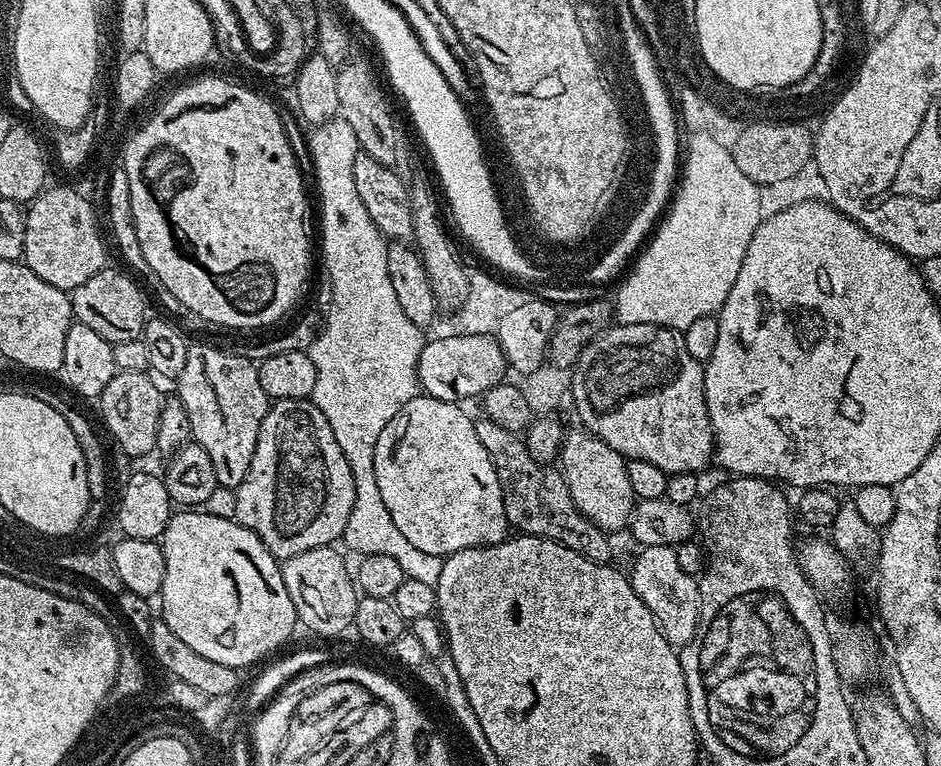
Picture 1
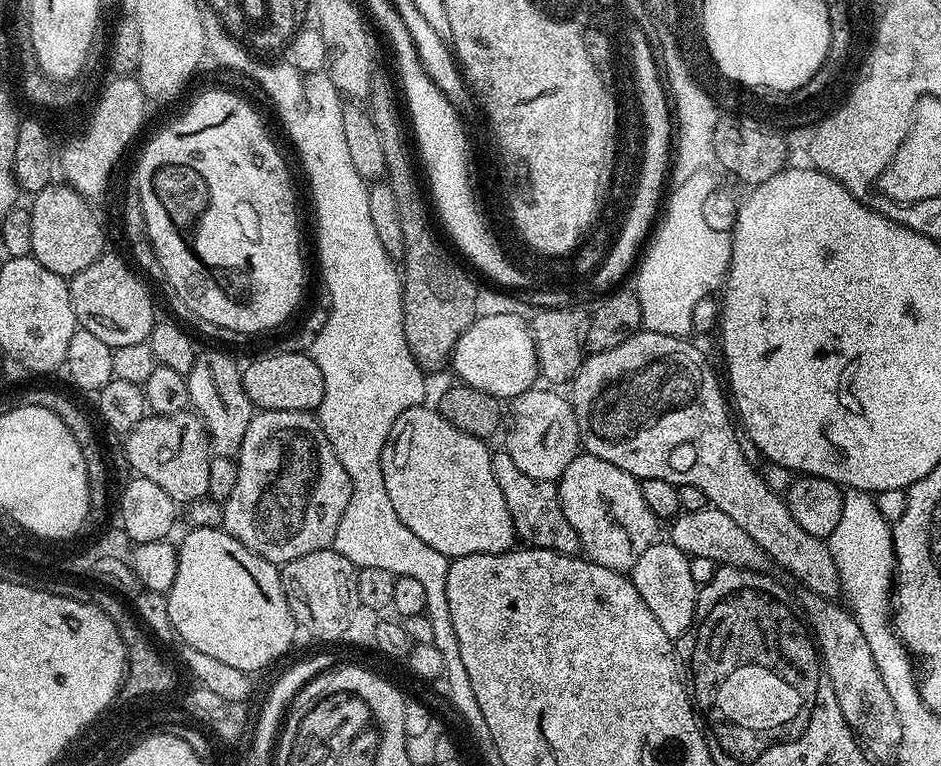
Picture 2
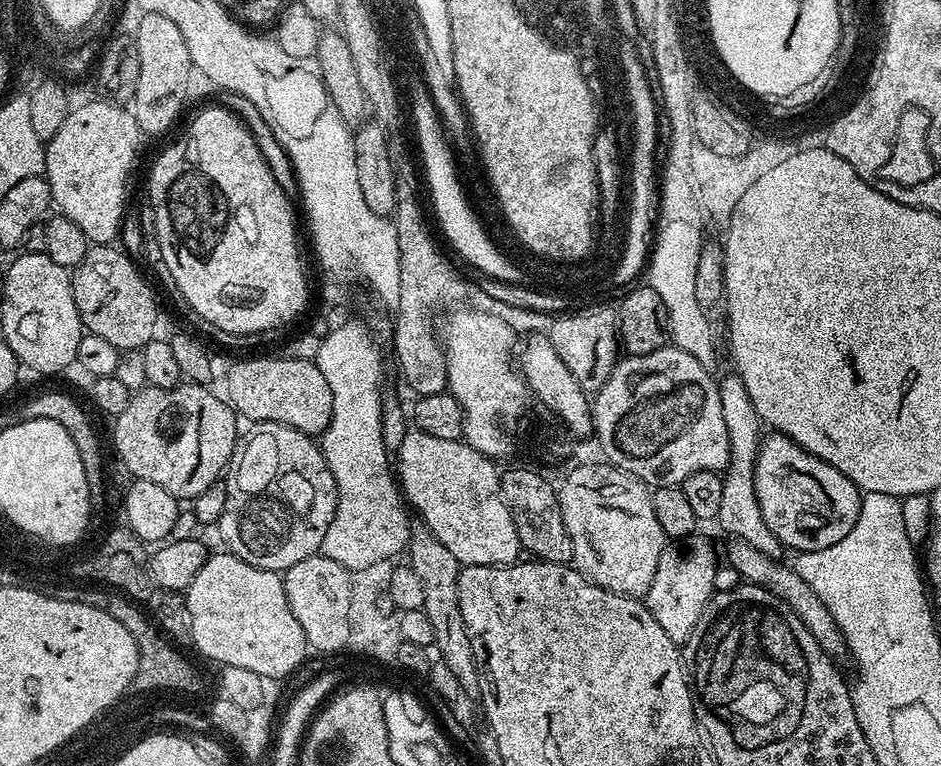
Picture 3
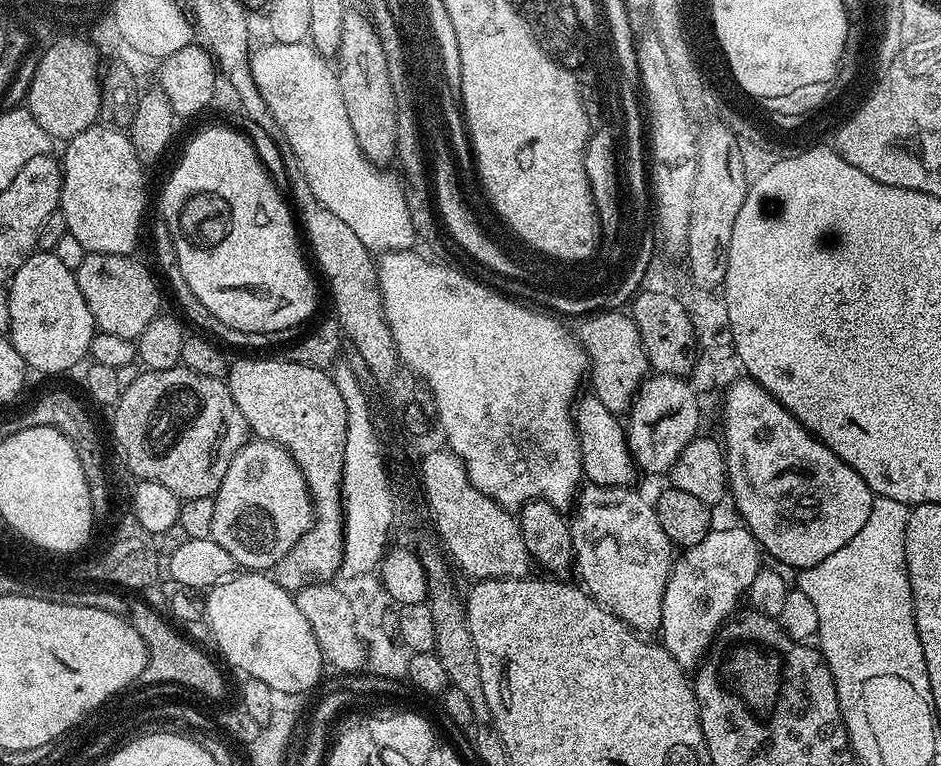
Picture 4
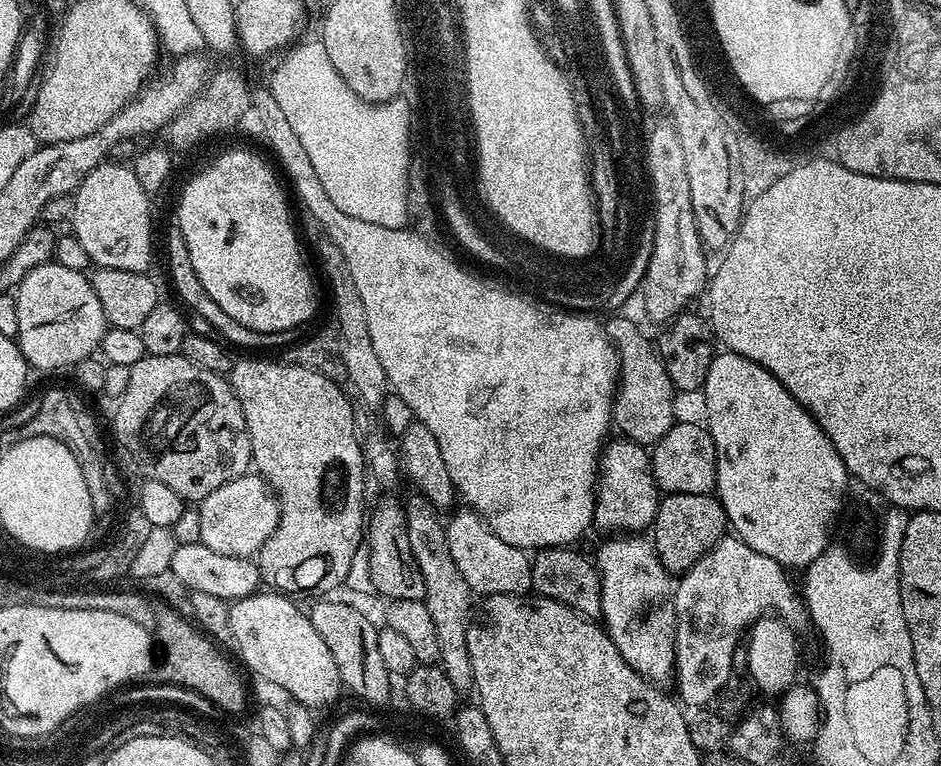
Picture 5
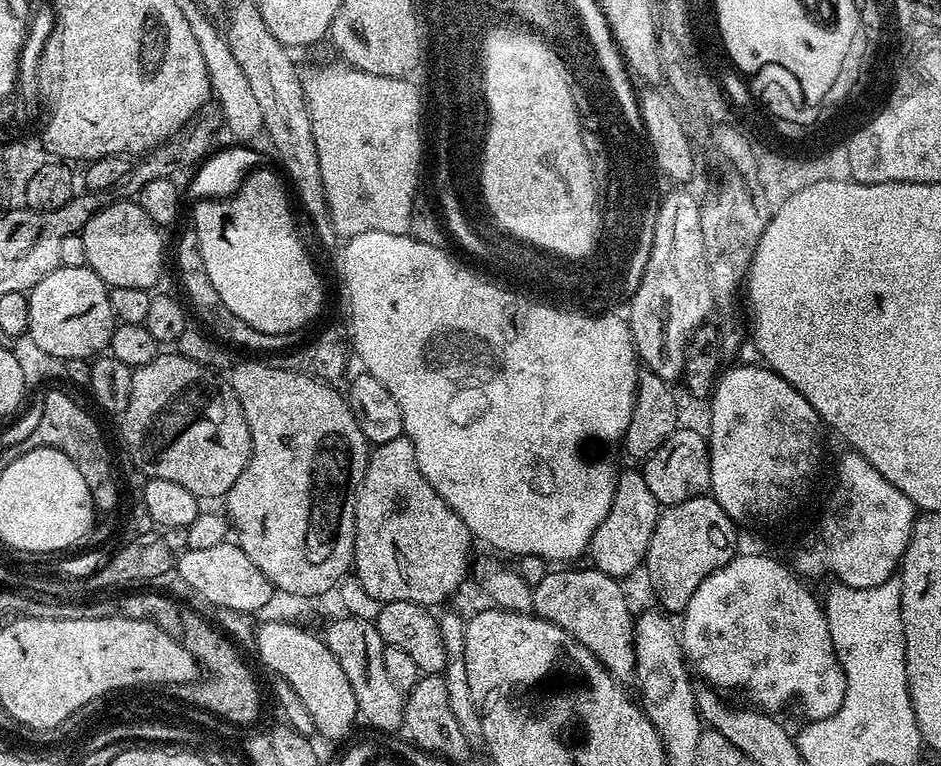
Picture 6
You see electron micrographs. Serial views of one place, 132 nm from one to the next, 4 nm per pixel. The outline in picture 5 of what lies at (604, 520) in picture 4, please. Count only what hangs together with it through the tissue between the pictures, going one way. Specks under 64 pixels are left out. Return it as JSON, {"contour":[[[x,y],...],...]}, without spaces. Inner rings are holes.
{"contour":[[[608,538],[594,555],[600,573],[602,606],[600,616],[608,636],[618,646],[618,654],[649,682],[671,681],[676,670],[676,602],[673,577],[662,566],[656,549],[648,538]]]}

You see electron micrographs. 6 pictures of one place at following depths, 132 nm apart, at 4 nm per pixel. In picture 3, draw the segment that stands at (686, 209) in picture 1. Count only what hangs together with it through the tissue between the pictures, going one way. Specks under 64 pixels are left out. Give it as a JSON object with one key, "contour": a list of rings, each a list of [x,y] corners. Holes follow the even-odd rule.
{"contour":[[[672,224],[672,228],[664,228],[664,236],[654,236],[646,265],[646,284],[662,298],[662,306],[666,306],[671,343],[698,358],[704,368],[712,370],[716,364],[716,340],[712,337],[709,313],[698,306],[698,298],[694,298],[694,273],[697,271],[696,232],[692,232],[688,224]]]}

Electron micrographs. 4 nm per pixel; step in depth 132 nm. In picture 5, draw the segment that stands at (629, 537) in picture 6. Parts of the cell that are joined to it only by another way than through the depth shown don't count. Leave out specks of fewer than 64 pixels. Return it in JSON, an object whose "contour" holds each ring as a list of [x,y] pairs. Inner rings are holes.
{"contour":[[[623,438],[614,440],[600,454],[594,528],[608,532],[604,534],[640,534],[643,528],[644,531],[651,529],[662,499],[656,479],[652,477],[652,458],[643,444]]]}

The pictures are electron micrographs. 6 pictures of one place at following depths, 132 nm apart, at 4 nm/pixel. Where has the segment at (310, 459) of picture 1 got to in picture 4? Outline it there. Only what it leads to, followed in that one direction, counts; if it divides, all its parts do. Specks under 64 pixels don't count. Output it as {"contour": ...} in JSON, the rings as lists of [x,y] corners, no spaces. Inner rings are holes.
{"contour":[[[252,438],[242,445],[238,454],[234,454],[226,470],[226,478],[222,478],[222,486],[218,486],[214,497],[214,526],[210,538],[218,542],[218,546],[222,546],[222,550],[226,550],[226,554],[230,554],[230,558],[234,558],[241,569],[272,570],[308,533],[313,519],[312,495],[308,493],[306,478],[292,455],[273,440]]]}

